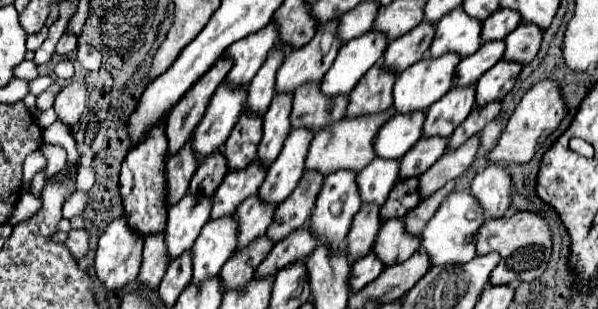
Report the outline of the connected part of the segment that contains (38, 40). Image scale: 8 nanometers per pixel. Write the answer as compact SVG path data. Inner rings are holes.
M42 27L42 31L30 35L30 37L26 39L26 49L28 49L28 51L36 51L36 49L44 43L46 35L48 35L48 27Z

